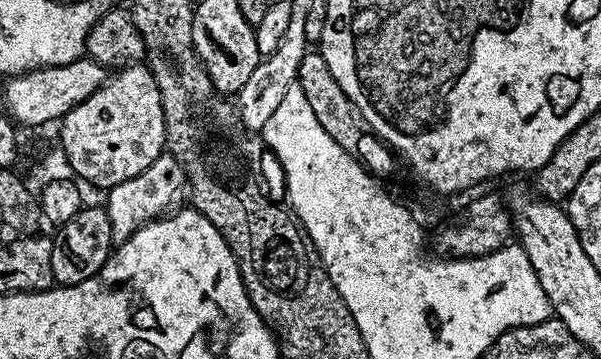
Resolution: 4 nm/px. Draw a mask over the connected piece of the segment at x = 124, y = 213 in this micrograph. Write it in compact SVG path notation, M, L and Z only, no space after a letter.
M163 153L153 161L152 166L146 168L140 175L107 190L104 208L108 211L114 243L122 244L142 225L175 210L181 204L179 202L181 197L183 200L186 182L185 169L182 168L177 157L172 153Z

